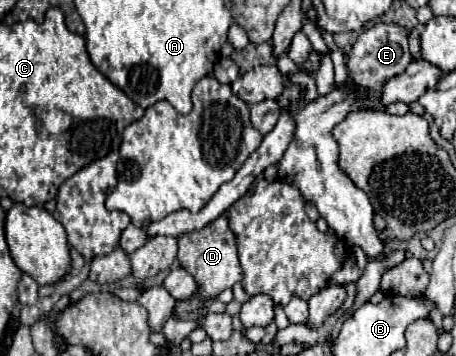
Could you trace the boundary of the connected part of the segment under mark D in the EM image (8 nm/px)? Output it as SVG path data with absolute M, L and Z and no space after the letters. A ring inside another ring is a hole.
M227 214L219 216L215 222L211 222L209 226L201 228L197 232L181 234L177 240L179 240L177 260L199 282L199 294L201 294L199 300L177 302L175 318L187 320L187 318L199 316L199 308L203 306L205 298L215 298L219 292L223 292L225 288L231 288L235 282L239 282L243 278L243 270L241 270L239 256L237 256L237 240L235 240L233 230L229 228L229 216Z

